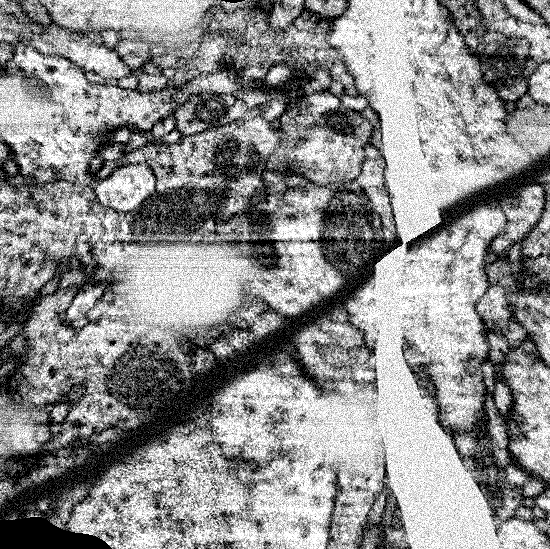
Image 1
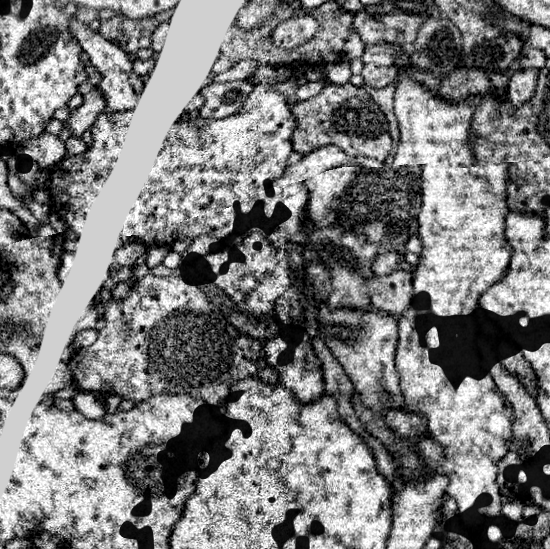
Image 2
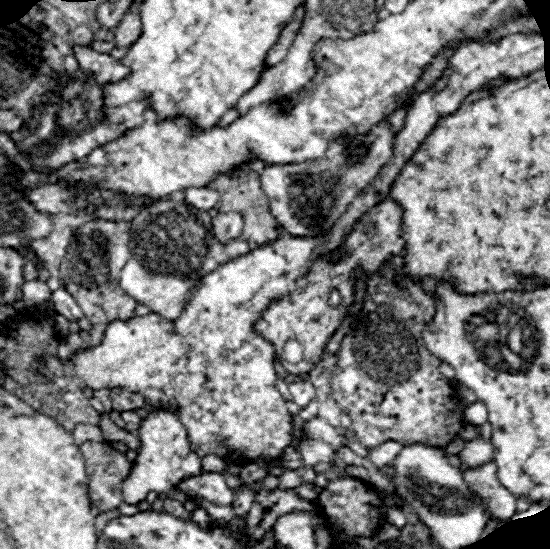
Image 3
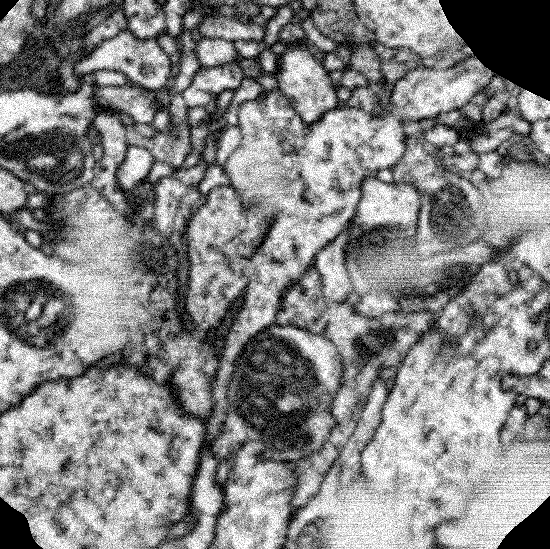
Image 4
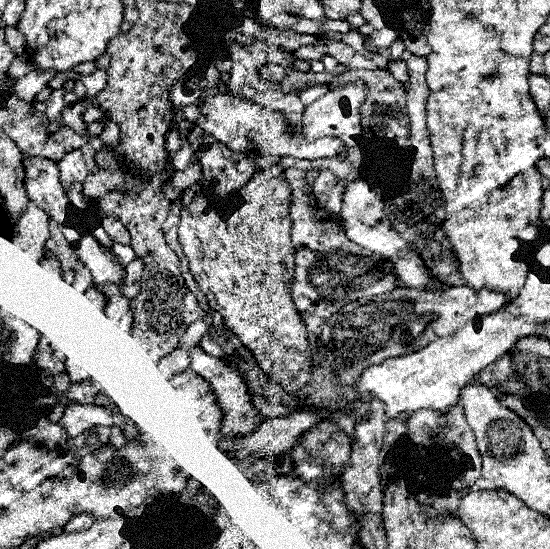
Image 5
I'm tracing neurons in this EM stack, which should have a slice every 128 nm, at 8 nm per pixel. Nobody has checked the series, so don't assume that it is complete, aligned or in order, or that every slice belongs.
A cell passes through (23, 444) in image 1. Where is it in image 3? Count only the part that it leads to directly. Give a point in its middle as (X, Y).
(476, 413)

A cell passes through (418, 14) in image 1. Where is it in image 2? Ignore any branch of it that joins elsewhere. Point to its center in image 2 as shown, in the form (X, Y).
(465, 183)

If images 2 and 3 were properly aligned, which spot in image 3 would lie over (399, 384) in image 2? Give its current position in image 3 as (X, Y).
(335, 146)

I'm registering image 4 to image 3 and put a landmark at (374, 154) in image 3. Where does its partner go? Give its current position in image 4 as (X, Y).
(236, 425)

